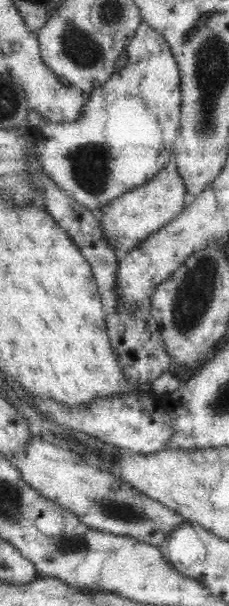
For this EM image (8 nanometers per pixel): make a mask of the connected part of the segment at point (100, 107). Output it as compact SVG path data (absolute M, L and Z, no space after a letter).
M143 20L130 40L126 54L128 64L90 92L78 120L58 124L45 122L32 135L43 171L74 200L95 213L166 168L179 136L182 104L180 67L168 41Z

